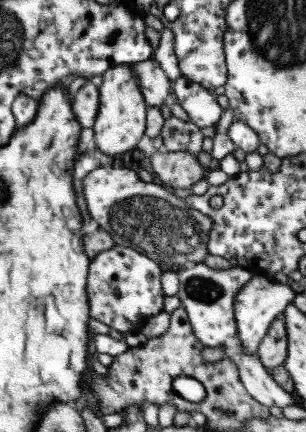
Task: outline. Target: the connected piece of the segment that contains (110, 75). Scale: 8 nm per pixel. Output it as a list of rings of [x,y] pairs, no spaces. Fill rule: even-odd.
[[[132,63],[110,66],[101,75],[98,87],[98,109],[92,126],[94,147],[109,156],[121,156],[134,149],[144,134],[146,107],[135,80]]]

